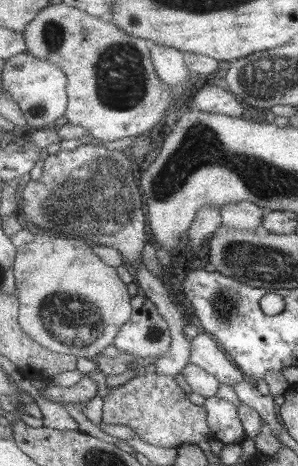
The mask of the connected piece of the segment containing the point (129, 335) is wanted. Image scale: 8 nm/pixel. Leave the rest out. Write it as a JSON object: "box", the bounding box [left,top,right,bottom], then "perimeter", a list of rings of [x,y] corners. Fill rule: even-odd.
{"box":[114,297,173,357],"perimeter":[[[149,297],[133,298],[132,307],[134,308],[131,319],[123,325],[114,345],[122,353],[131,353],[137,357],[160,357],[171,349],[173,336],[167,320],[159,313],[158,308]]]}

